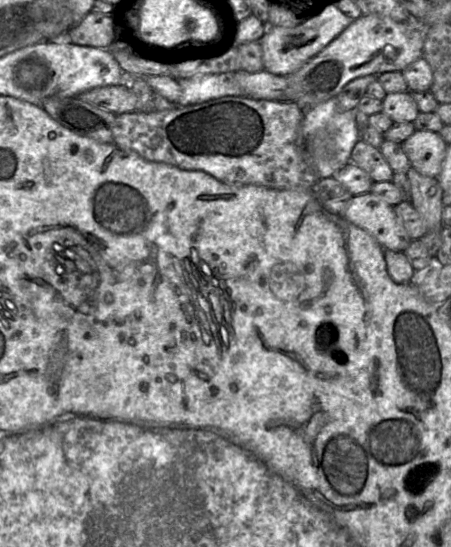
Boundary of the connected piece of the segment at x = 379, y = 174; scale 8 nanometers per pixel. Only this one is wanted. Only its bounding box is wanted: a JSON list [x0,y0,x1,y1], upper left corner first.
[350,140,393,182]

